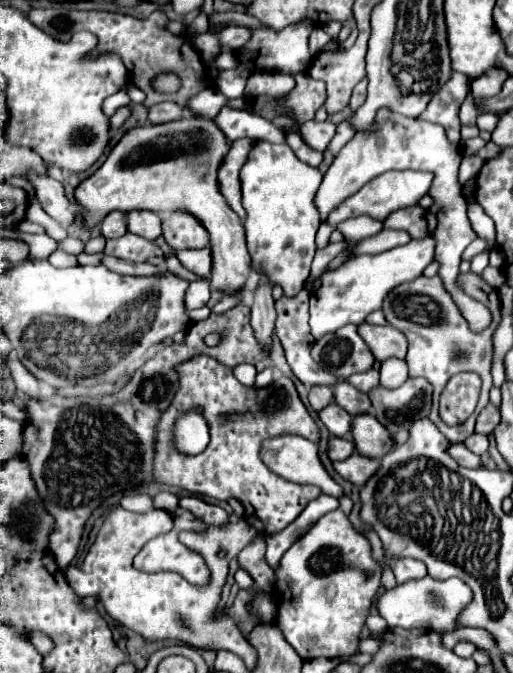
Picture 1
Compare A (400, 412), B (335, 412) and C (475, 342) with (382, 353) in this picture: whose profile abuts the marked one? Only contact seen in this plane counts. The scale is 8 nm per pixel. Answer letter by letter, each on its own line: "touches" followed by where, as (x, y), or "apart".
A: apart
B: apart
C: touches (403, 334)

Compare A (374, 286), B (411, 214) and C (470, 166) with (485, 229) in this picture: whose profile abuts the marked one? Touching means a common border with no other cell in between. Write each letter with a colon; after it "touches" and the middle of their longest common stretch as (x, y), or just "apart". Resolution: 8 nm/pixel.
A: apart
B: apart
C: apart

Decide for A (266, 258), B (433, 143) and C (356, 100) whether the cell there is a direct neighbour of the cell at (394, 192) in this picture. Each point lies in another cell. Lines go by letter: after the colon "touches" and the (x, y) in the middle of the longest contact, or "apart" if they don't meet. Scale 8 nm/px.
A: touches (315, 235)
B: touches (378, 176)
C: apart

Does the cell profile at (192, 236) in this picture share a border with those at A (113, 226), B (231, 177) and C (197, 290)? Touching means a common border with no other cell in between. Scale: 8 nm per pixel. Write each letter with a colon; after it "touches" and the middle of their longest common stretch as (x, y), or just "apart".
A: apart
B: apart
C: apart

